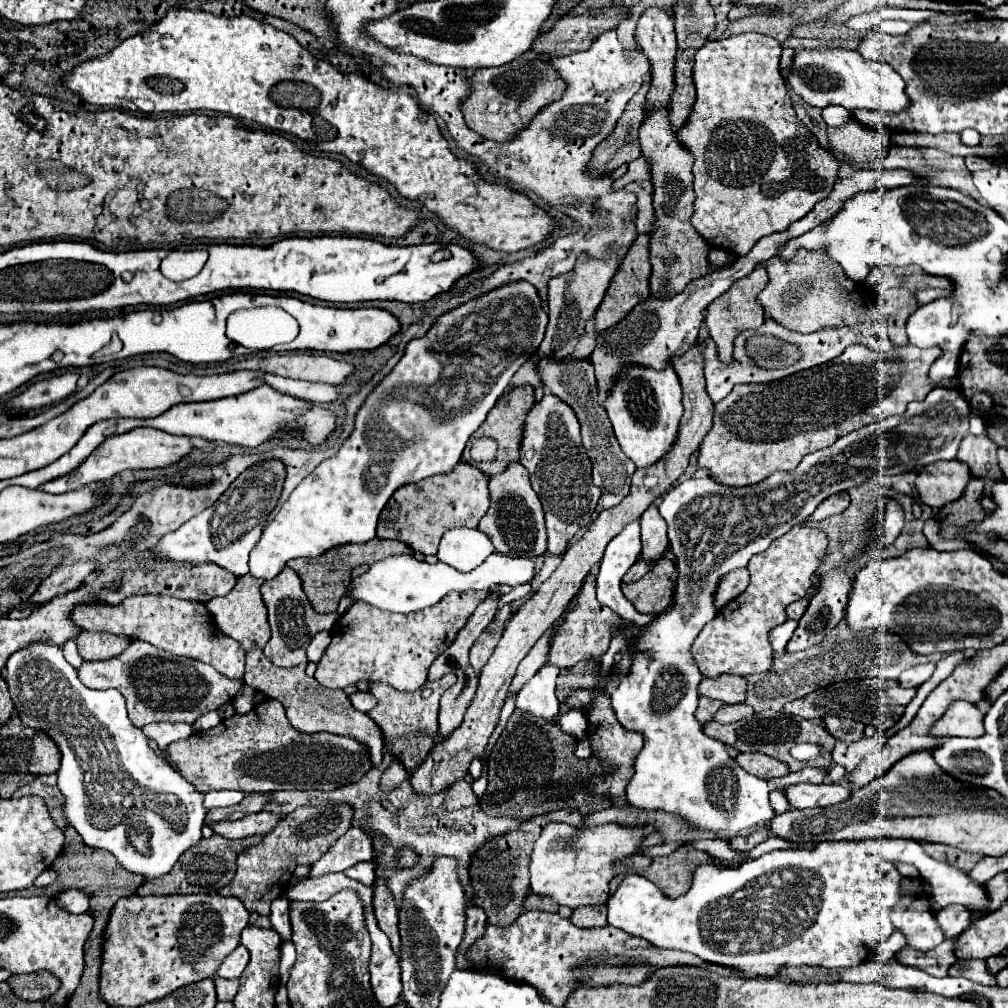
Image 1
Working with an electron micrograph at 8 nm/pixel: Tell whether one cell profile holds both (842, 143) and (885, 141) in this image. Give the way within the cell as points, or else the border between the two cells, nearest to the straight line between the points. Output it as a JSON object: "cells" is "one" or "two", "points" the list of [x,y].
{"cells":"one","points":[[853,135],[870,142],[879,139]]}

